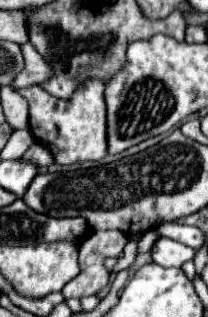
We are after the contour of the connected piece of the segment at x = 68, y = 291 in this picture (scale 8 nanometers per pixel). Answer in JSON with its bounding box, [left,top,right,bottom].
[62,230,126,298]

